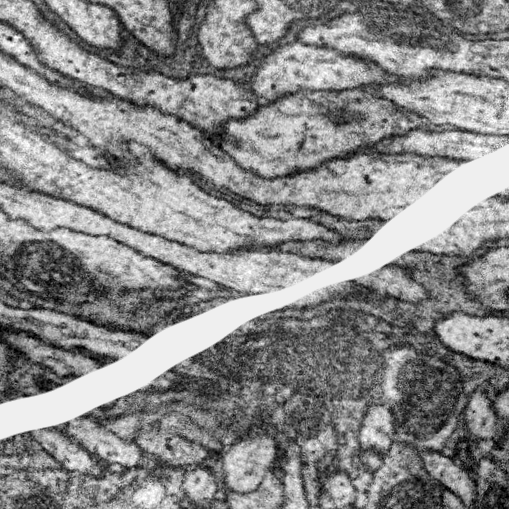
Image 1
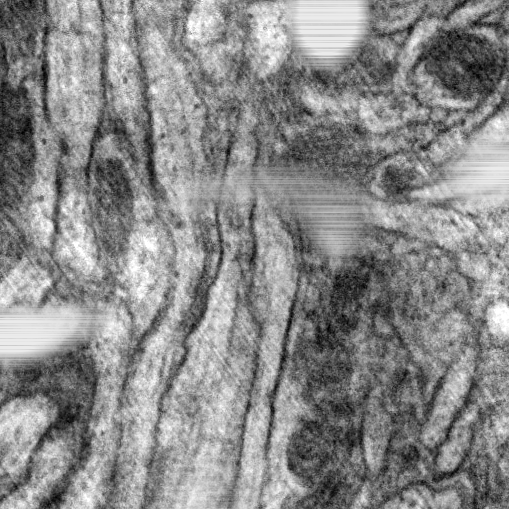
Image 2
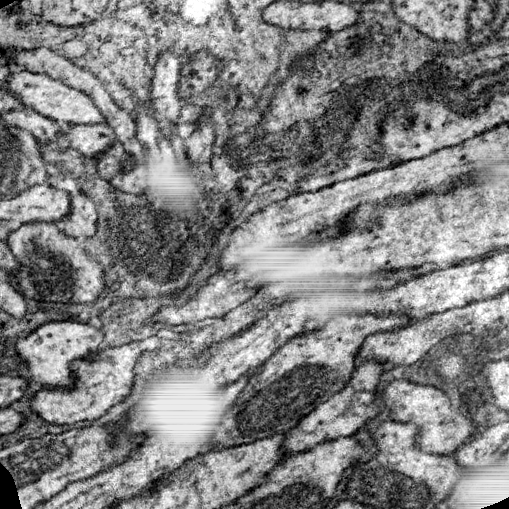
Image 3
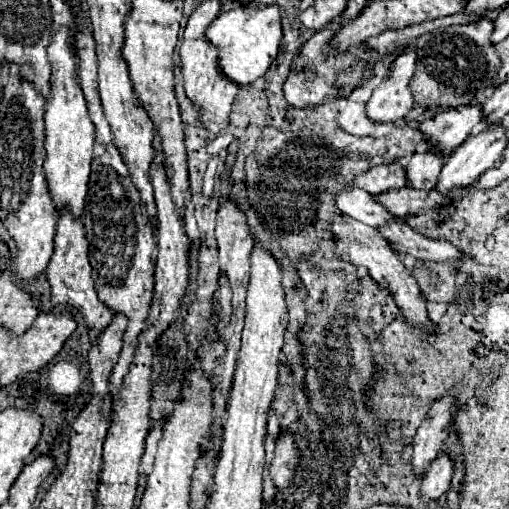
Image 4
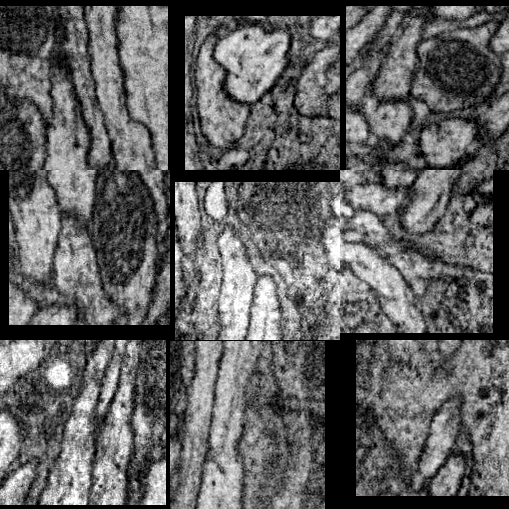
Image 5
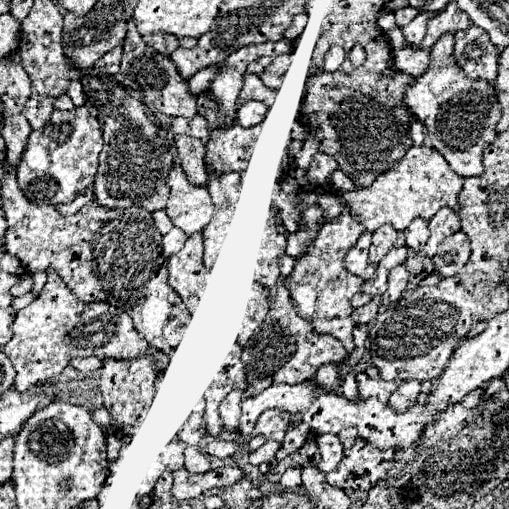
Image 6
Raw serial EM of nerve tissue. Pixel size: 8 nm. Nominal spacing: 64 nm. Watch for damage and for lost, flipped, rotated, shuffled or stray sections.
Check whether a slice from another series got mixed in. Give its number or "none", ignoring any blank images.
6

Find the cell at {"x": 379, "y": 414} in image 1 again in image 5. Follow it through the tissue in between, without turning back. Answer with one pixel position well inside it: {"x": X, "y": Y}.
{"x": 353, "y": 128}

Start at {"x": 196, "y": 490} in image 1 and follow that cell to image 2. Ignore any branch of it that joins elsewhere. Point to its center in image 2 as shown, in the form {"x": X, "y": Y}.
{"x": 475, "y": 266}

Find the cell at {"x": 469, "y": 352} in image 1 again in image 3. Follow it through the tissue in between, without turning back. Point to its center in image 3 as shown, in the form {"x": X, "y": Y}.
{"x": 49, "y": 351}

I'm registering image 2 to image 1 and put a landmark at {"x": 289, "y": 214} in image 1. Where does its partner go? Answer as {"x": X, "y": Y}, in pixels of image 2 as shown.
{"x": 214, "y": 224}

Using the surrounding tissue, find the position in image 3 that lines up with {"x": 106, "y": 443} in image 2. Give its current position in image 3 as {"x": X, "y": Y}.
{"x": 490, "y": 301}

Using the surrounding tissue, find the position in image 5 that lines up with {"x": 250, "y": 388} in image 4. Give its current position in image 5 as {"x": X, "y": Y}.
{"x": 235, "y": 389}

